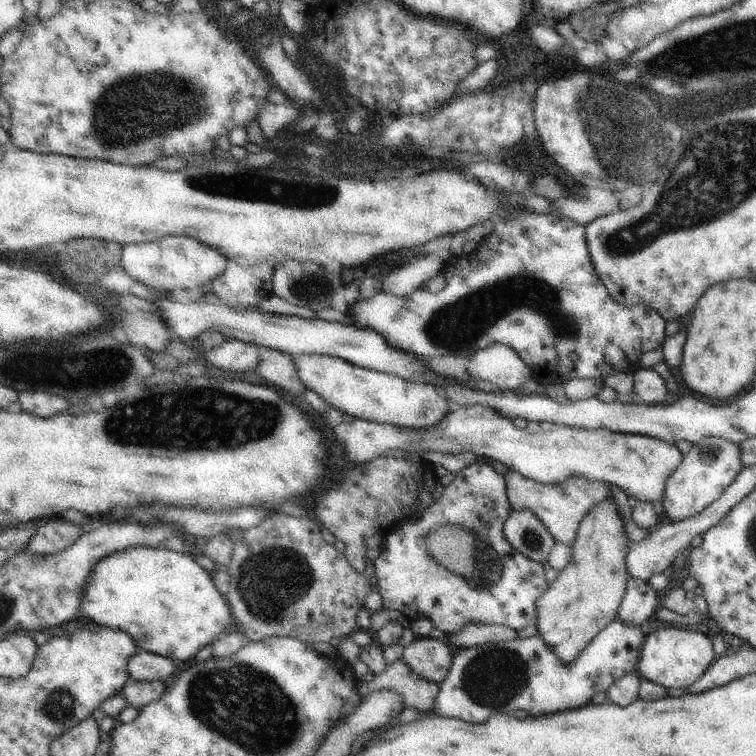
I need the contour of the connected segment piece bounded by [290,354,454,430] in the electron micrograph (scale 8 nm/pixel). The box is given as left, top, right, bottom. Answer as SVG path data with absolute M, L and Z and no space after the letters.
M290 355L290 358L306 388L315 391L330 406L357 419L420 430L436 426L454 408L446 403L434 384L416 384L328 355Z

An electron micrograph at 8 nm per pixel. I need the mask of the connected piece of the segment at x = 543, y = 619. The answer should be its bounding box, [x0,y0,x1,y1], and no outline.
[536,500,632,664]

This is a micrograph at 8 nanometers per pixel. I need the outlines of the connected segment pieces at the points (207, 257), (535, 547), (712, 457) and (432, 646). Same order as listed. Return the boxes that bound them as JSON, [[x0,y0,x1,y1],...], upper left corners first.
[[119,236,227,294],[504,509,556,563],[664,437,744,522],[401,636,454,684]]

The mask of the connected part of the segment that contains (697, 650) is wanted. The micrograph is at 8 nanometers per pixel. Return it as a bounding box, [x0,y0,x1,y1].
[636,627,716,688]

